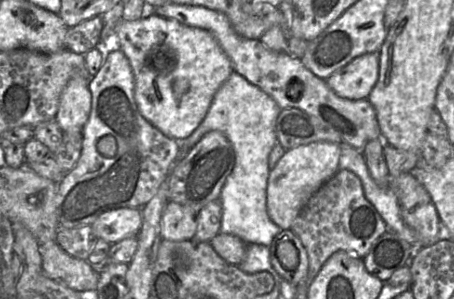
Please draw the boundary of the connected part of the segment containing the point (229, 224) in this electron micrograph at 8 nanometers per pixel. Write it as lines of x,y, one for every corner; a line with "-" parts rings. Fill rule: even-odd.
233,71
215,94
203,121
189,137
180,142
181,150
189,151
206,133
214,130
222,132
231,142
235,165
220,194
220,232
238,236
247,244
269,247
282,230
267,214
267,184
271,171
268,158
277,143
276,123
281,110
269,94

